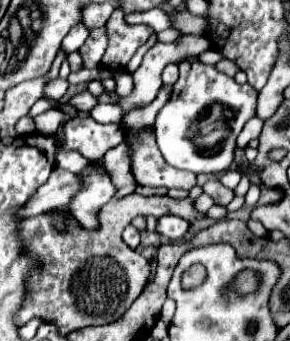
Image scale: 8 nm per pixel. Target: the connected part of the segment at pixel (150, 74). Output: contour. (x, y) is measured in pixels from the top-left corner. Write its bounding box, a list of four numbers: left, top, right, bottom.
[117,35,211,115]

